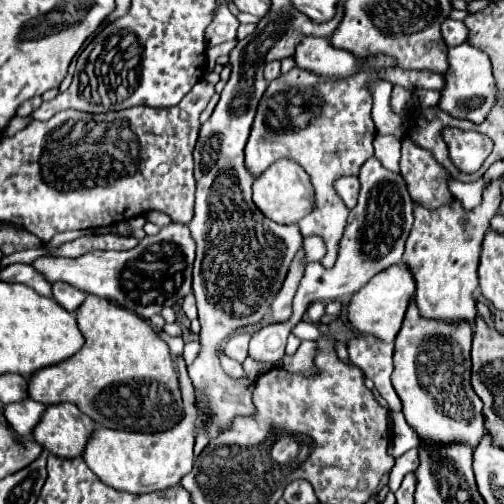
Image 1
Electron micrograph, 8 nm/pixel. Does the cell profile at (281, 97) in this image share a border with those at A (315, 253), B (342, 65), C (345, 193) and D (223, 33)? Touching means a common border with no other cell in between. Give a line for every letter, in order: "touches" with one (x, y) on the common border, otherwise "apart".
A: touches (324, 242)
B: touches (328, 78)
C: touches (335, 190)
D: apart

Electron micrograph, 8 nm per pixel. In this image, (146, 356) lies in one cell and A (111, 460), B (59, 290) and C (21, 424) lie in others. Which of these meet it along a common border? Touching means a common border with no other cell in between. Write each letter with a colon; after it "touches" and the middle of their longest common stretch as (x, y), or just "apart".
A: touches (161, 430)
B: touches (80, 303)
C: touches (36, 401)

